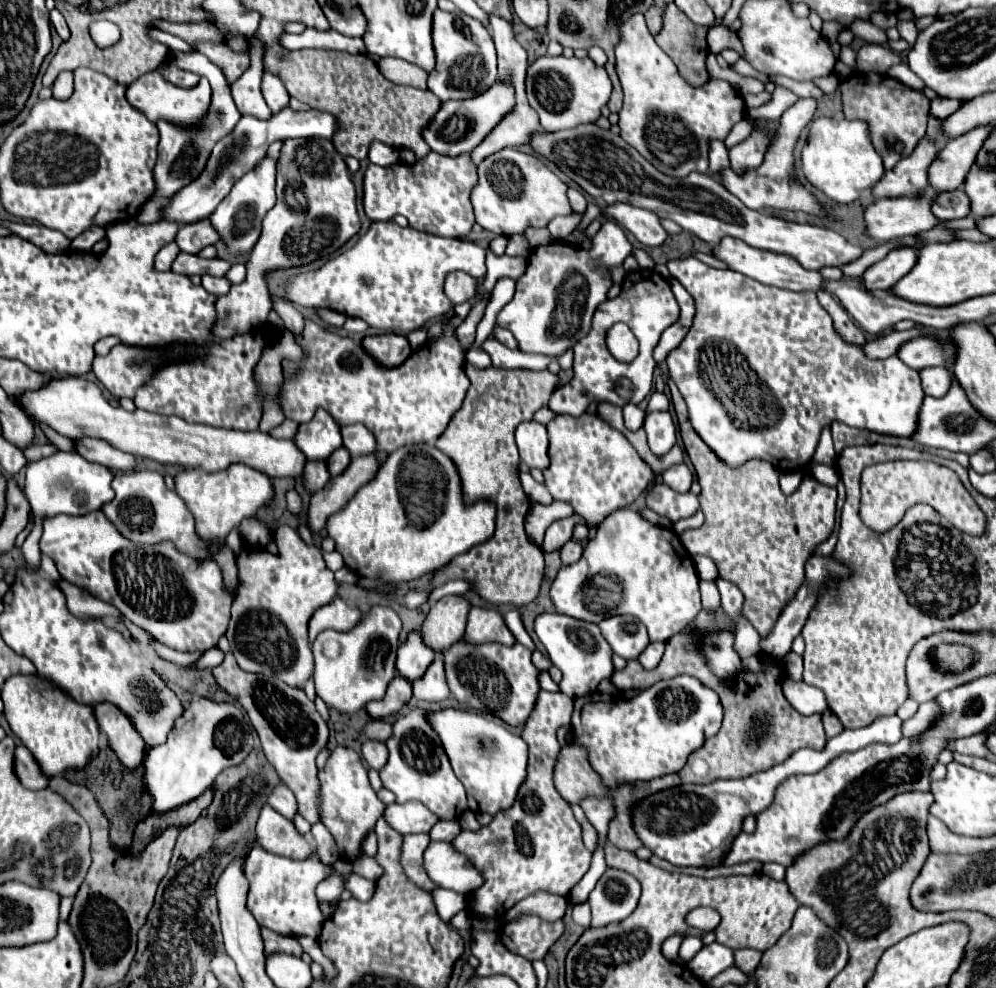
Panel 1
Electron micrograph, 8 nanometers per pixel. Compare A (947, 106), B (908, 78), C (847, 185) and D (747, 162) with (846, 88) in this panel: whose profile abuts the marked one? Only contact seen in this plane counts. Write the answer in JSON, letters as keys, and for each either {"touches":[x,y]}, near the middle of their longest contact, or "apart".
{"A":{"touches":[927,109]},"B":{"touches":[902,82]},"C":{"touches":[869,139]},"D":"apart"}

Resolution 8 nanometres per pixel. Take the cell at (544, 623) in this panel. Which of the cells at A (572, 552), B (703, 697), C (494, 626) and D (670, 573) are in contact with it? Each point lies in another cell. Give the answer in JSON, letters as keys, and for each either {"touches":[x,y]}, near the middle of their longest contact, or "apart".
{"A":"apart","B":{"touches":[585,695]},"C":"apart","D":{"touches":[576,618]}}

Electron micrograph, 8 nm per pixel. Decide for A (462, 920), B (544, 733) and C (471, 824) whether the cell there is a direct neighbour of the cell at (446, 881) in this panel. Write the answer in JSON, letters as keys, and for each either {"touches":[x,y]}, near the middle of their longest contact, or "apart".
{"A":"apart","B":{"touches":[471,865]},"C":"apart"}

